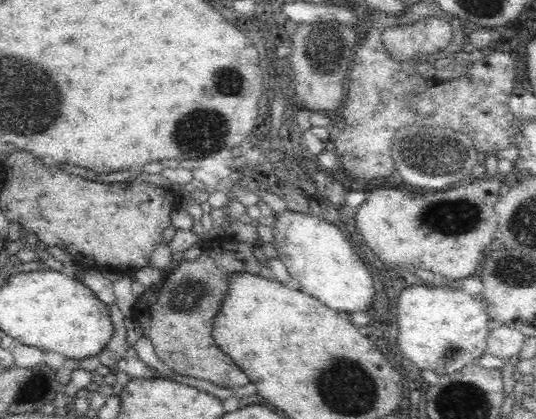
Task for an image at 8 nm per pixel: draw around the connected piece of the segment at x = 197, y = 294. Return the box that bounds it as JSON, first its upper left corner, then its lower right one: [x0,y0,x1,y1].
[131,236,264,386]

